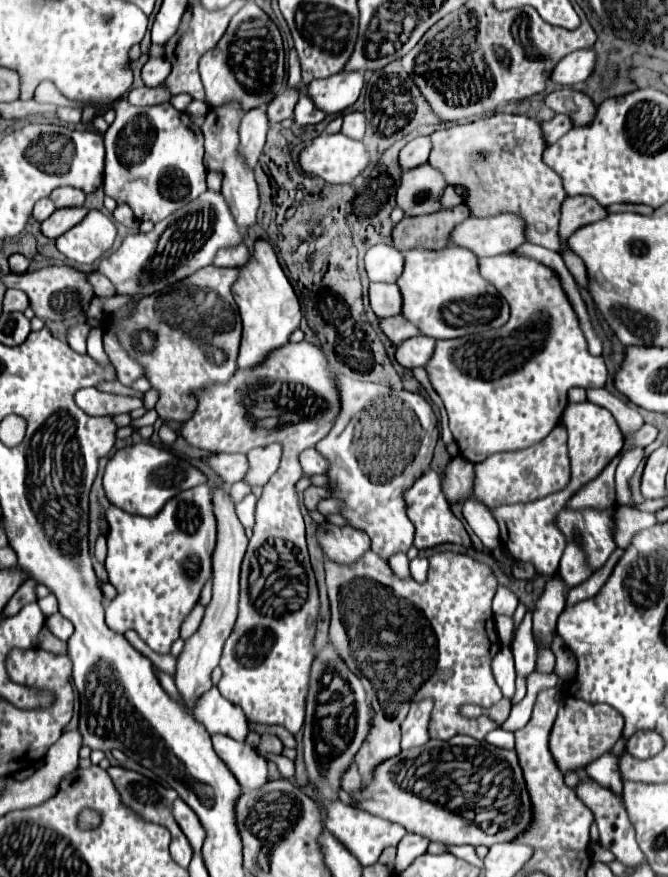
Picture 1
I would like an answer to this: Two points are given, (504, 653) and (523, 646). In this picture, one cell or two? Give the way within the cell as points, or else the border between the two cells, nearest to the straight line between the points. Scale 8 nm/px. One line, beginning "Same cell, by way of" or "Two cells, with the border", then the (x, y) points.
Two cells, with the border (511, 646), (512, 655), (514, 658), (514, 665), (516, 668), (516, 690), (513, 699), (511, 699)

